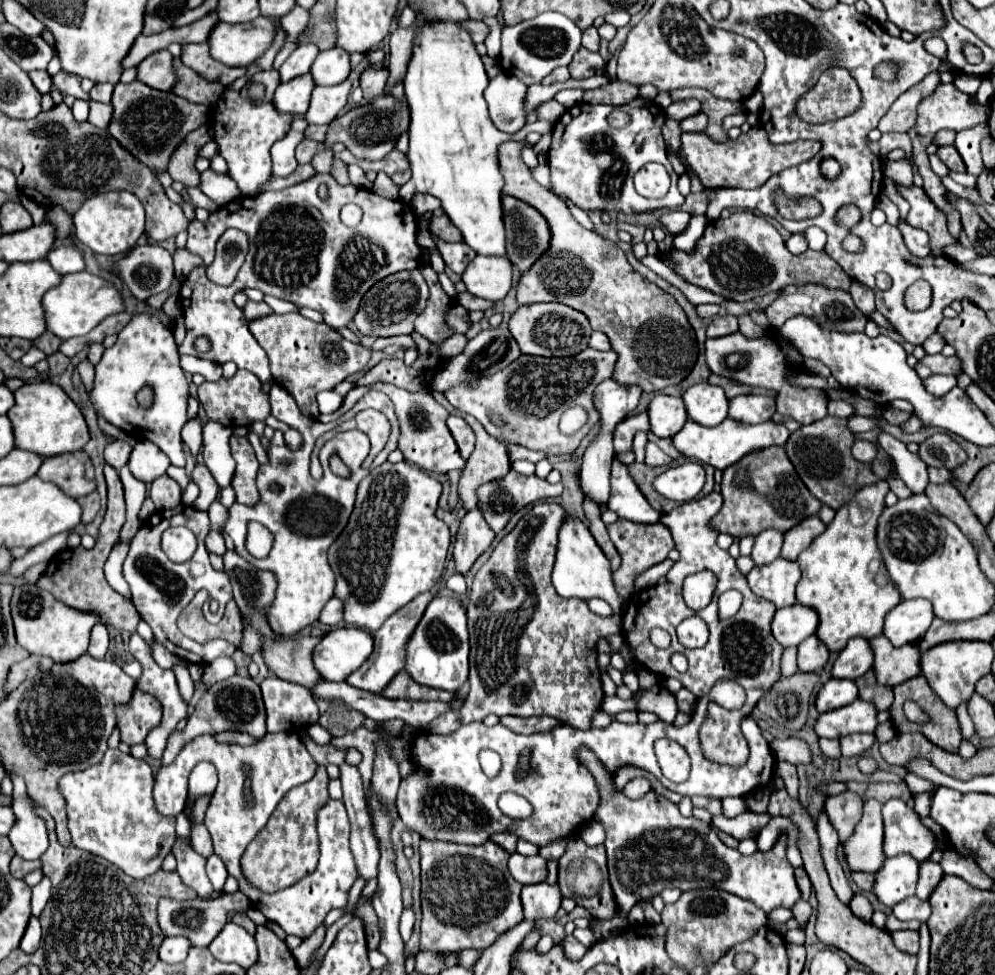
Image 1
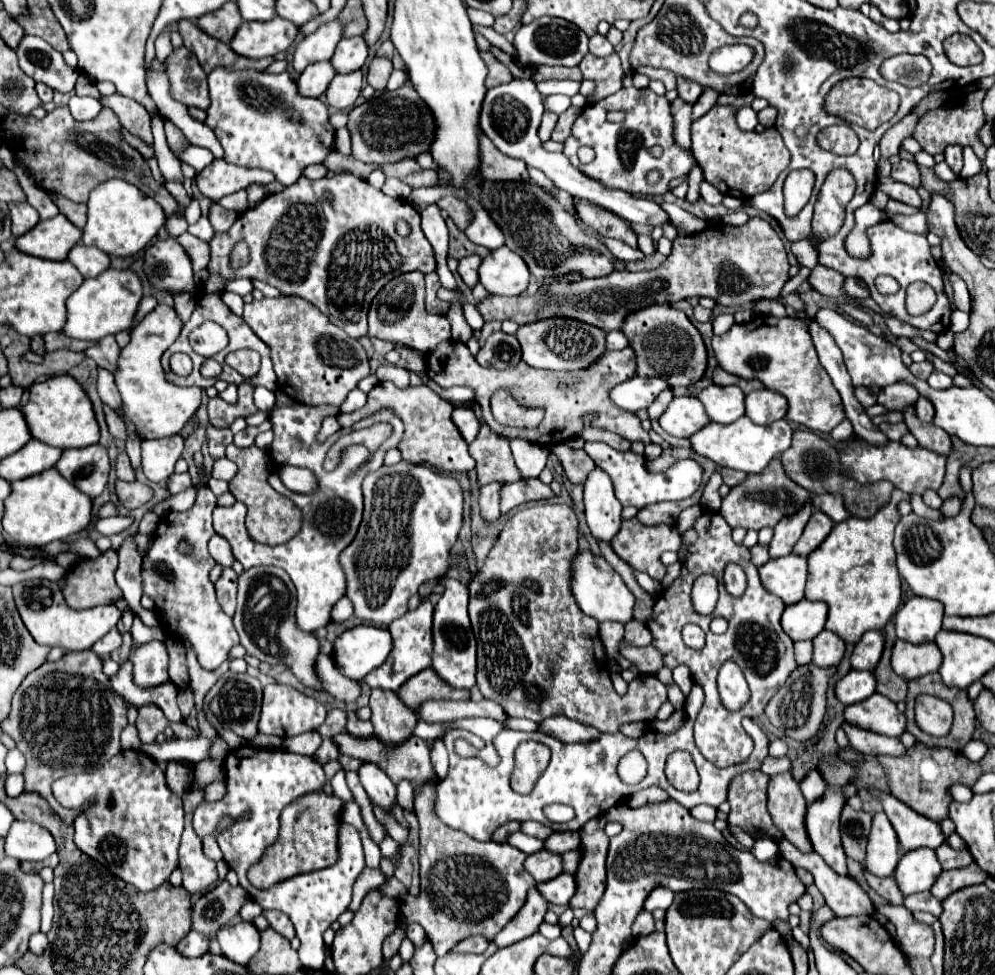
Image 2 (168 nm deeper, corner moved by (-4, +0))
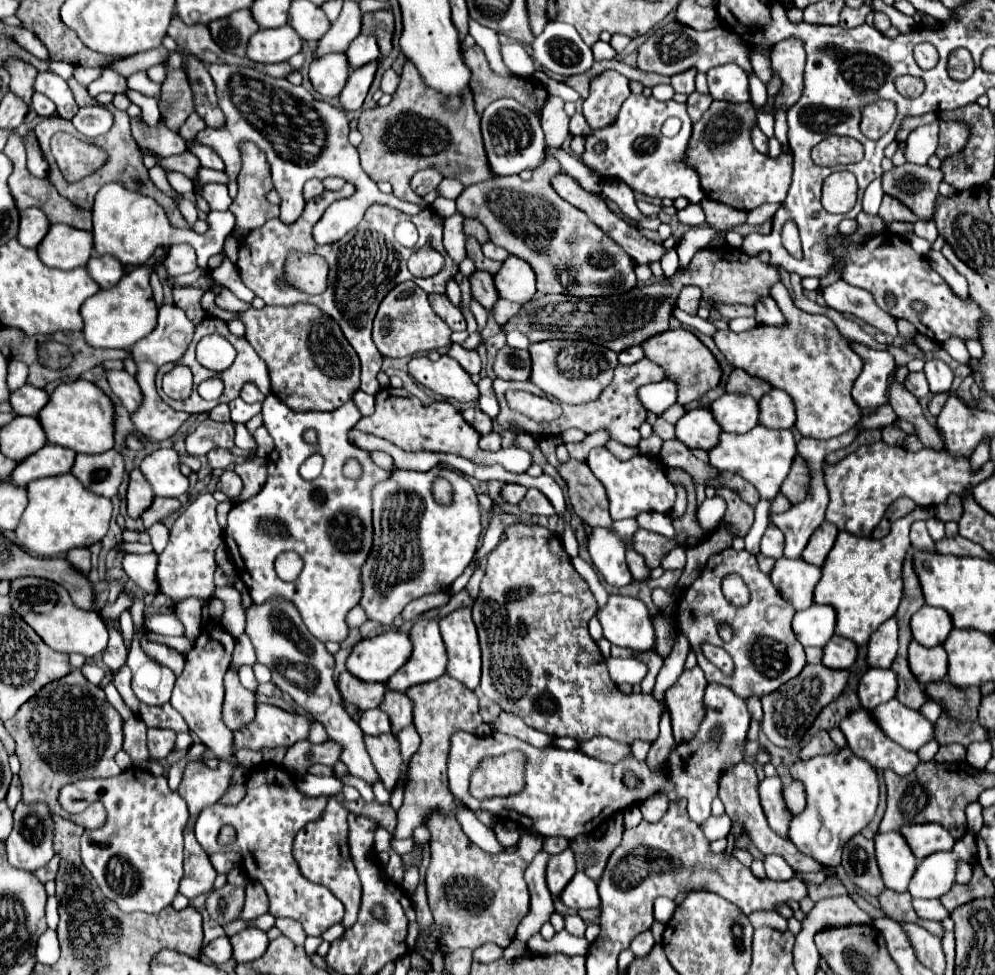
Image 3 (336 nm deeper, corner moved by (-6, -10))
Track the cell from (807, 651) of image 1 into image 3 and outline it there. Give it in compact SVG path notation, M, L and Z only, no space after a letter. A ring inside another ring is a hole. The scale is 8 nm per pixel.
M833 635L823 651L823 665L833 669L849 669L857 659L857 645L851 639L839 635Z

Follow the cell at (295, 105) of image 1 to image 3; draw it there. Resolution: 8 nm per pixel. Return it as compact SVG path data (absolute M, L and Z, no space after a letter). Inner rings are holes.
M331 53L315 59L309 69L311 83L315 91L323 97L337 97L349 77L349 61L345 53Z

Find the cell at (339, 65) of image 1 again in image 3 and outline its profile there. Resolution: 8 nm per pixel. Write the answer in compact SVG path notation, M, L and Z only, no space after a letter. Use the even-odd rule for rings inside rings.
M359 35L345 53L347 53L351 69L357 69L379 57L379 45L373 35Z

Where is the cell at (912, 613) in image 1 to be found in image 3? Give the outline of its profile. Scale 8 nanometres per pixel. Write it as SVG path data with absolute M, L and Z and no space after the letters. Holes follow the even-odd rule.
M925 605L911 619L913 639L917 639L917 643L921 643L923 647L943 645L951 629L953 629L953 623L949 613L939 607Z

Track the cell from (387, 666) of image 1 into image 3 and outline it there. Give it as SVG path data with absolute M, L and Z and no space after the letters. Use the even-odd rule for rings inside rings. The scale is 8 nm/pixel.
M417 619L409 635L413 643L413 655L387 681L387 687L393 687L397 691L405 691L417 683L433 681L441 677L447 667L447 651L437 621Z

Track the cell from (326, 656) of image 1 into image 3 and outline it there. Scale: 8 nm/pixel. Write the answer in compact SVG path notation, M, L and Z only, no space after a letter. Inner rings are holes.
M387 631L373 639L359 641L349 659L347 669L363 681L385 683L411 657L413 645L407 633Z

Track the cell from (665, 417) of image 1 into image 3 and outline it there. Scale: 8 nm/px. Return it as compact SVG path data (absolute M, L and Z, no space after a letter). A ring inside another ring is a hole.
M699 407L687 411L685 417L679 419L675 425L675 435L681 439L689 449L705 449L709 451L719 443L721 425L715 421L711 409Z

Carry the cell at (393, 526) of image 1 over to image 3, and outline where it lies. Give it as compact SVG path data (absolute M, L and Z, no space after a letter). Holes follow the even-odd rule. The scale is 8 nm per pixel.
M437 465L425 473L417 471L405 471L397 469L393 473L393 479L379 483L373 489L373 525L375 525L375 543L369 559L363 567L363 599L361 607L365 609L367 617L373 621L379 621L381 625L389 627L393 619L403 611L403 607L423 595L449 591L451 583L463 573L463 569L469 565L477 551L477 543L483 531L481 525L481 509L477 495L471 487L471 483L453 471L447 465ZM435 477L445 477L453 485L453 503L441 507L433 495L431 485Z

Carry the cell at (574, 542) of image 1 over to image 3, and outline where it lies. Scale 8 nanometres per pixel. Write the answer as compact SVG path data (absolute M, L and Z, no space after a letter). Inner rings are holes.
M611 595L597 617L603 625L603 635L611 645L627 647L633 653L655 651L655 629L643 601Z

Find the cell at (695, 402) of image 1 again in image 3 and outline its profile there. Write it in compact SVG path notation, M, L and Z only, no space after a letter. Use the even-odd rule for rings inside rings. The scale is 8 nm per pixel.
M725 393L711 405L711 411L729 433L747 433L759 423L759 405L749 395Z

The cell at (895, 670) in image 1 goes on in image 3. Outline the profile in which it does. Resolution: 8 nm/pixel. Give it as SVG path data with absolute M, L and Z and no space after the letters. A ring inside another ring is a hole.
M917 641L909 645L909 665L921 685L935 681L933 677L947 677L947 653L939 647L921 647Z

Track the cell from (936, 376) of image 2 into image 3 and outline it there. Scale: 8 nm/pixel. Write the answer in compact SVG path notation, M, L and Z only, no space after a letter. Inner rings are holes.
M939 359L925 361L923 369L927 381L929 381L929 391L931 393L942 393L950 391L954 379L954 374L950 367Z

